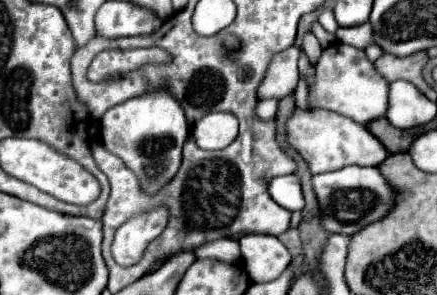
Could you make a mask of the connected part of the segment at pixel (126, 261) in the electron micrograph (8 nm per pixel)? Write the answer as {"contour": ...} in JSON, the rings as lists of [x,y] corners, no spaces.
{"contour":[[[155,206],[143,214],[129,218],[123,226],[117,228],[113,238],[111,254],[115,262],[121,266],[135,264],[141,258],[147,244],[163,232],[167,222],[169,222],[167,206]]]}

